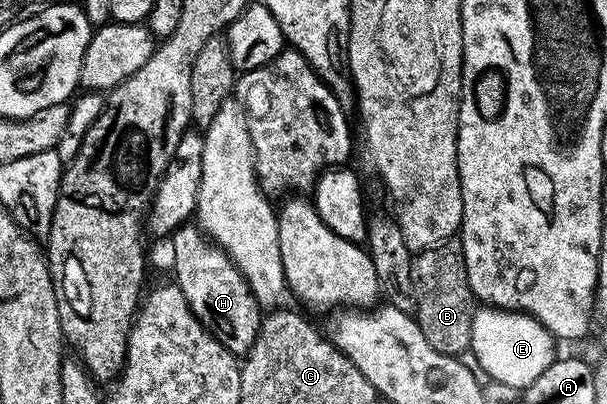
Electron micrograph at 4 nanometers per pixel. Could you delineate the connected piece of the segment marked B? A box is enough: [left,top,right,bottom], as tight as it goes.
[414,240,477,356]

